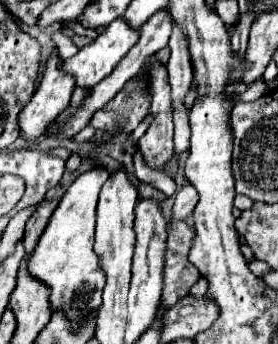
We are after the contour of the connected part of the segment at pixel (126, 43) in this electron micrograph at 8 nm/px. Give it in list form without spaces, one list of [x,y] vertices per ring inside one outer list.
[[[117,18],[109,26],[105,26],[105,30],[97,38],[93,38],[91,44],[79,48],[79,52],[75,56],[65,60],[63,62],[63,70],[69,72],[75,78],[77,86],[85,86],[85,88],[95,86],[105,76],[109,76],[115,70],[115,66],[119,64],[119,60],[135,46],[135,40],[139,40],[139,32],[141,30],[133,28],[131,24],[127,24],[125,18]]]

